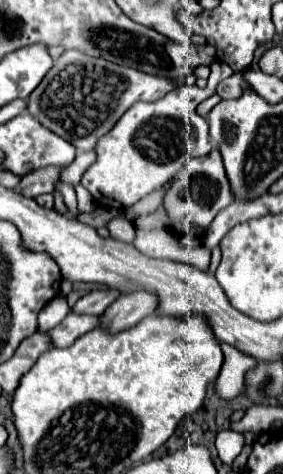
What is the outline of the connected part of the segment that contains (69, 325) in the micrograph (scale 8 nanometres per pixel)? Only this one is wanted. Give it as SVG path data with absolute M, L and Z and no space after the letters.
M68 314L58 326L48 330L52 348L66 348L82 334L94 330L98 326L98 316L84 316L84 314Z

